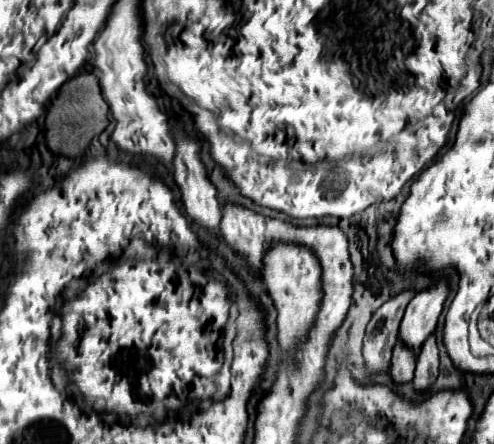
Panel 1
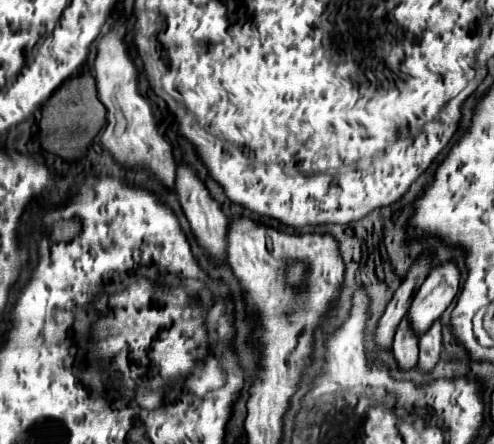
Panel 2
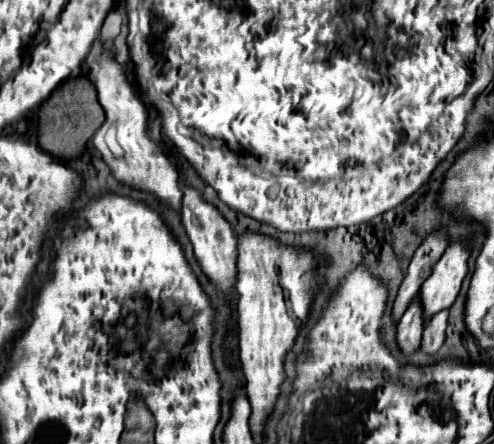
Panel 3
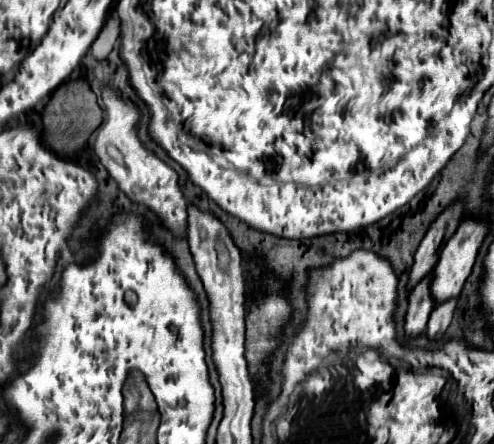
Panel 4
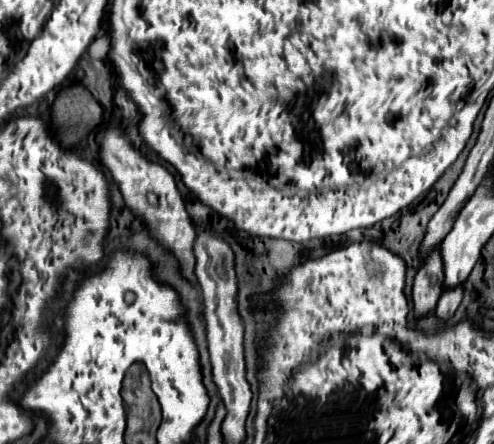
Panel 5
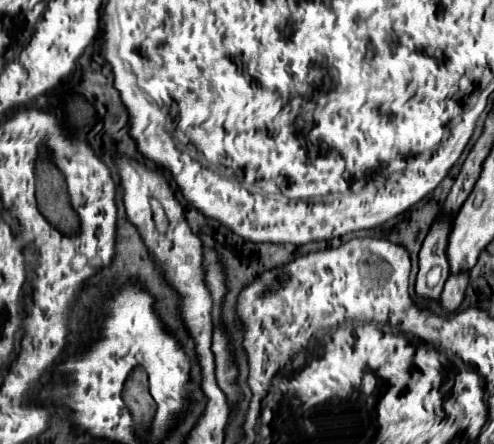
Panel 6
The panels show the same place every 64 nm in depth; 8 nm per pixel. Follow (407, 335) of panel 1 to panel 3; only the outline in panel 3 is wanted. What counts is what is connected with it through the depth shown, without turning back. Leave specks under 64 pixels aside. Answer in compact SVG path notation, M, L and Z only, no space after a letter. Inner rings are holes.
M452 244L436 262L432 274L426 278L418 292L424 320L430 320L434 314L448 310L452 306L468 272L466 260L468 250L460 244Z

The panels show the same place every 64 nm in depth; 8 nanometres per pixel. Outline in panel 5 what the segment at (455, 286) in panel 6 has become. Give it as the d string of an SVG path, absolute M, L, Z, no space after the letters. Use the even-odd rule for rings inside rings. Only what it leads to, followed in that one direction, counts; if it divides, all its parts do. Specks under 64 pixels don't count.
M462 286L454 288L454 290L448 290L448 292L442 292L442 296L438 300L438 306L434 310L436 318L440 322L452 318L454 312L456 312L456 308L458 308L458 304L460 304L460 300L462 300Z

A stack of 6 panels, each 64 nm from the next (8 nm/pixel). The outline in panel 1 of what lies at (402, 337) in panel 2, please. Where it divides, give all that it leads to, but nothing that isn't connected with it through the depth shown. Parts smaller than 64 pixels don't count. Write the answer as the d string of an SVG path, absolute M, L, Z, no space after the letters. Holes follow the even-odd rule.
M396 342L396 350L392 354L392 368L390 376L394 384L408 384L414 376L414 366L416 366L416 356L408 352L402 342Z

